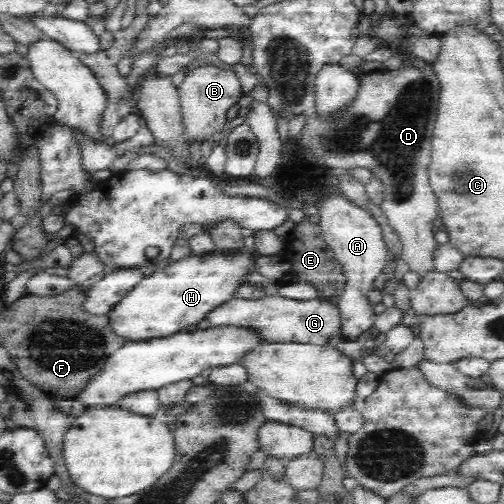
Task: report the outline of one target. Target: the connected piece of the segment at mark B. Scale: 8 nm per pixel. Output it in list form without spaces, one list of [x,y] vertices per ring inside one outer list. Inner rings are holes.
[[[212,64],[199,66],[186,72],[184,80],[177,86],[181,101],[182,125],[189,140],[204,144],[210,142],[214,134],[220,134],[227,122],[228,110],[243,96],[240,80],[234,71],[228,71]]]

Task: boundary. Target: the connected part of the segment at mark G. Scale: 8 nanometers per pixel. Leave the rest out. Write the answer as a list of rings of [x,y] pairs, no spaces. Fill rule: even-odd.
[[[280,295],[265,296],[258,300],[232,298],[226,304],[220,304],[206,316],[212,327],[248,327],[260,335],[266,343],[276,341],[294,341],[298,344],[315,344],[316,346],[338,346],[344,341],[341,333],[341,316],[339,308],[330,301],[313,298],[298,301]]]

